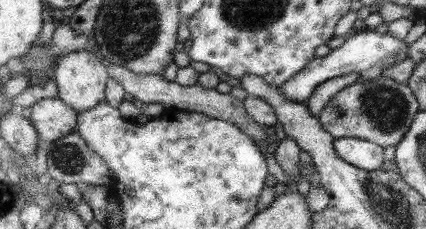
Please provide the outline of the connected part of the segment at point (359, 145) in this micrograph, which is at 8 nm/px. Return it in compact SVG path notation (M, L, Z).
M352 137L337 138L333 142L335 153L344 162L351 163L358 170L380 169L384 160L384 150L380 145L364 139Z

